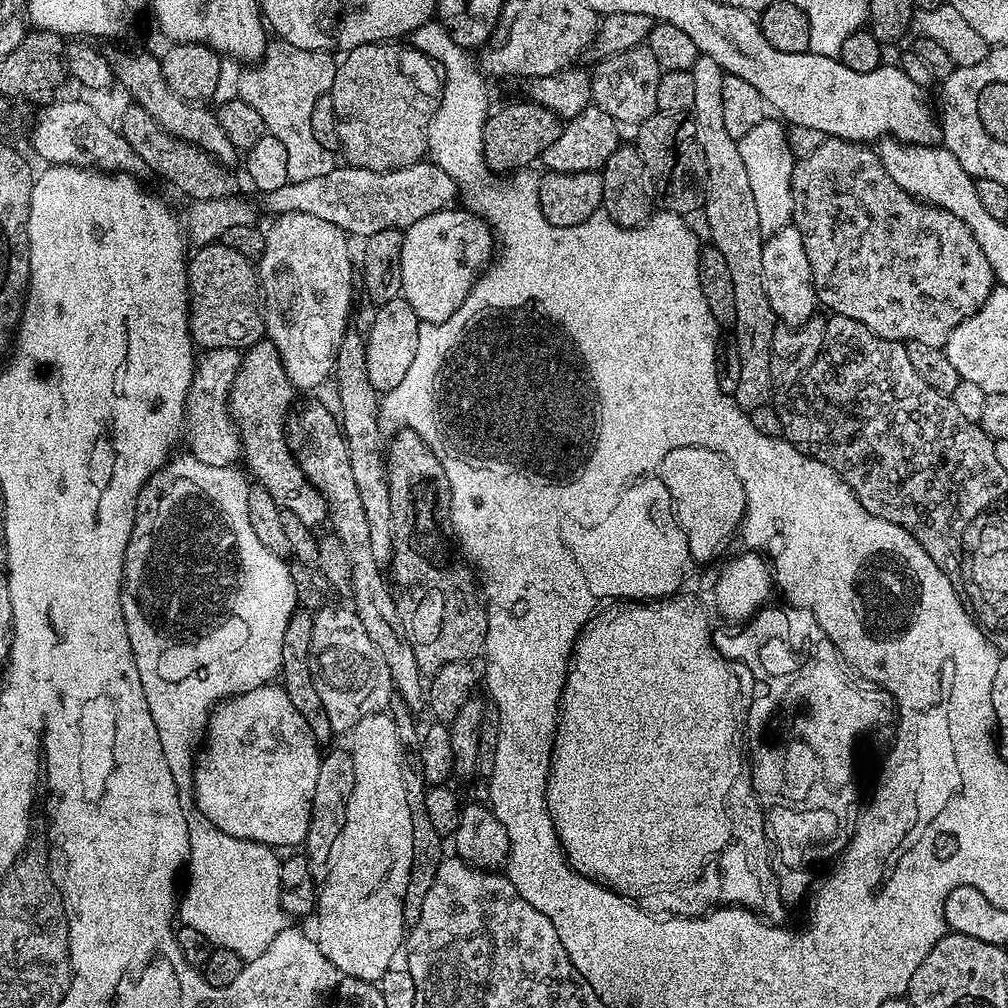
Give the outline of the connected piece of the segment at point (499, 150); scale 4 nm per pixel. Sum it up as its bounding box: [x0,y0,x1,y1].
[484,102,562,174]

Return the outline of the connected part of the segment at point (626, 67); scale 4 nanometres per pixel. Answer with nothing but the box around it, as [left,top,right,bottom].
[591,46,662,126]

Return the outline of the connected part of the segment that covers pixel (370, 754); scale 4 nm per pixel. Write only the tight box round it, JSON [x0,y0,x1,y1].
[314,712,414,982]

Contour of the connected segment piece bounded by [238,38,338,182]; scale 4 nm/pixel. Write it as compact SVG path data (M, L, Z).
M276 38L269 43L264 52L264 59L245 67L248 69L240 76L239 99L244 100L246 106L254 106L254 110L262 114L262 122L266 122L267 135L278 138L278 142L282 142L286 150L286 174L291 182L306 182L310 178L319 178L322 174L330 174L330 170L338 166L337 153L326 150L326 146L320 145L314 139L314 129L310 127L310 114L314 114L314 102L318 98L329 95L332 90L337 65L337 61L332 60L332 56L333 53L328 50L323 52L302 50L298 46Z

